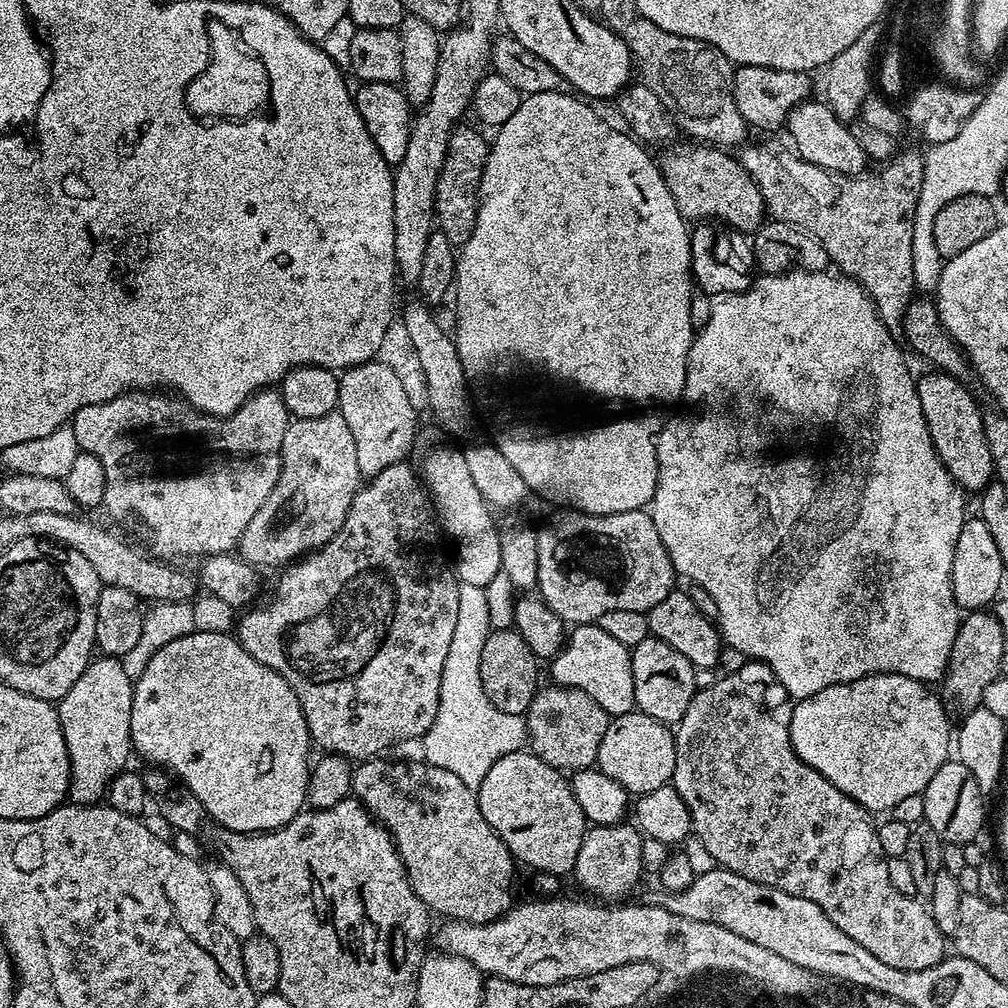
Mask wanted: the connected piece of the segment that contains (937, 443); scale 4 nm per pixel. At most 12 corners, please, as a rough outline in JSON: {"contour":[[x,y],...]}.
{"contour":[[921,375],[918,402],[953,482],[994,480],[982,408],[953,376]]}

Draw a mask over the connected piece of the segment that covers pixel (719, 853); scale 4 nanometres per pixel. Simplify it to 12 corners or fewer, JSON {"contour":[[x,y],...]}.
{"contour":[[740,680],[697,687],[670,783],[715,863],[878,962],[946,937],[868,809]]}

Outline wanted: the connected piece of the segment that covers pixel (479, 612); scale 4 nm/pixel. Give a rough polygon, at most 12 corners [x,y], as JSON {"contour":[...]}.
{"contour":[[461,583],[423,759],[479,789],[525,717],[482,690],[487,594]]}

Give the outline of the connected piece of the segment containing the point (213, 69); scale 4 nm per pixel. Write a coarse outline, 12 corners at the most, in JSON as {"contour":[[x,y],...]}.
{"contour":[[209,19],[208,65],[183,89],[201,118],[255,117],[267,63]]}

